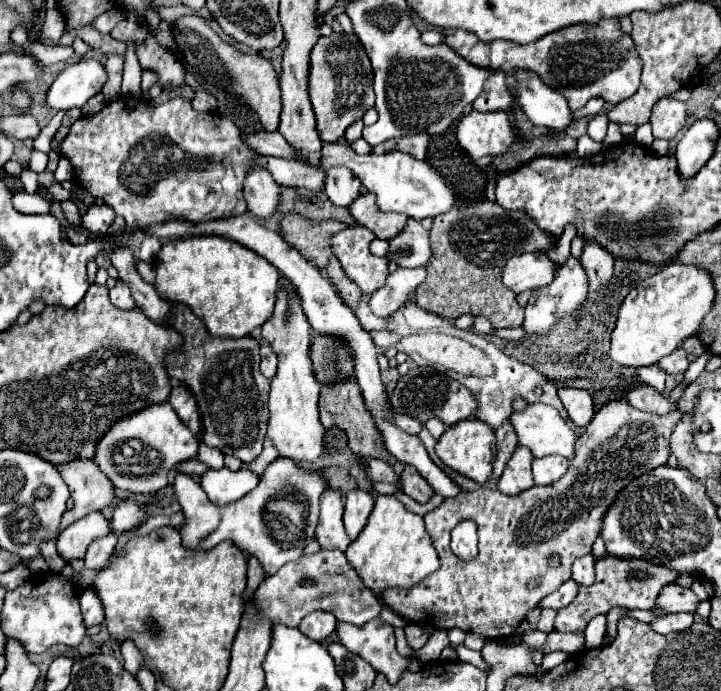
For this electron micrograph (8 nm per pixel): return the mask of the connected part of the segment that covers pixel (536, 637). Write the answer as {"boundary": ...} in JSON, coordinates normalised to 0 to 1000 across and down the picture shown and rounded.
{"boundary":[[[736,912],[736,915],[725,915],[723,918],[723,929],[736,932],[736,935],[753,935],[756,923],[759,923],[759,918],[750,915],[750,912]]]}

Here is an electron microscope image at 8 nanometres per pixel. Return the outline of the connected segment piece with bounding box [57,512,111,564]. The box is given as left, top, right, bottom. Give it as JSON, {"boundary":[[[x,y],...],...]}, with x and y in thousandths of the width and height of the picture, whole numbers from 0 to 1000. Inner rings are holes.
{"boundary":[[[126,741],[118,750],[101,755],[79,779],[79,799],[96,816],[104,808],[115,808],[121,790],[132,779],[143,779],[154,770],[151,753],[140,741]]]}

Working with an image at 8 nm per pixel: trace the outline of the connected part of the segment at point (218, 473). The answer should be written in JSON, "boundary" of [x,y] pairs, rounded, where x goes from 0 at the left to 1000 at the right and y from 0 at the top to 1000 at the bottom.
{"boundary":[[[290,677],[279,686],[276,700],[287,712],[295,729],[312,732],[345,715],[359,700],[359,689],[343,677],[334,677],[329,683],[320,683],[318,677],[307,677],[307,680]]]}

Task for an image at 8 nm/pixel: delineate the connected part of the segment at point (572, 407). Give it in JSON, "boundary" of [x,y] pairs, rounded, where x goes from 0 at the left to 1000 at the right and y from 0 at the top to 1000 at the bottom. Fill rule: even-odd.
{"boundary":[[[775,562],[775,576],[800,616],[814,616],[825,599],[822,576],[817,567],[803,562]]]}

